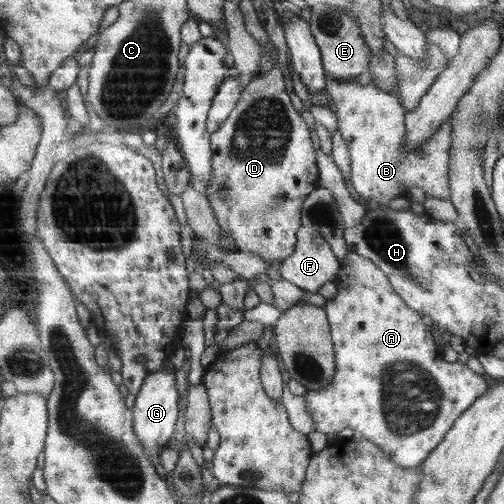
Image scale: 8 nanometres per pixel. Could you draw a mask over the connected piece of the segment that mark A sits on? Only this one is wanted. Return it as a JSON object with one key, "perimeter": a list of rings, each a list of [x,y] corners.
{"perimeter":[[[348,251],[339,263],[339,270],[332,280],[336,294],[323,306],[336,369],[331,382],[322,390],[305,391],[303,394],[305,410],[313,420],[313,431],[340,436],[359,432],[362,439],[379,447],[383,456],[395,466],[419,467],[430,450],[441,442],[456,418],[475,402],[475,398],[485,394],[487,384],[481,374],[474,373],[463,363],[441,360],[429,328],[423,325],[421,316],[393,292],[380,268],[353,251]]]}

